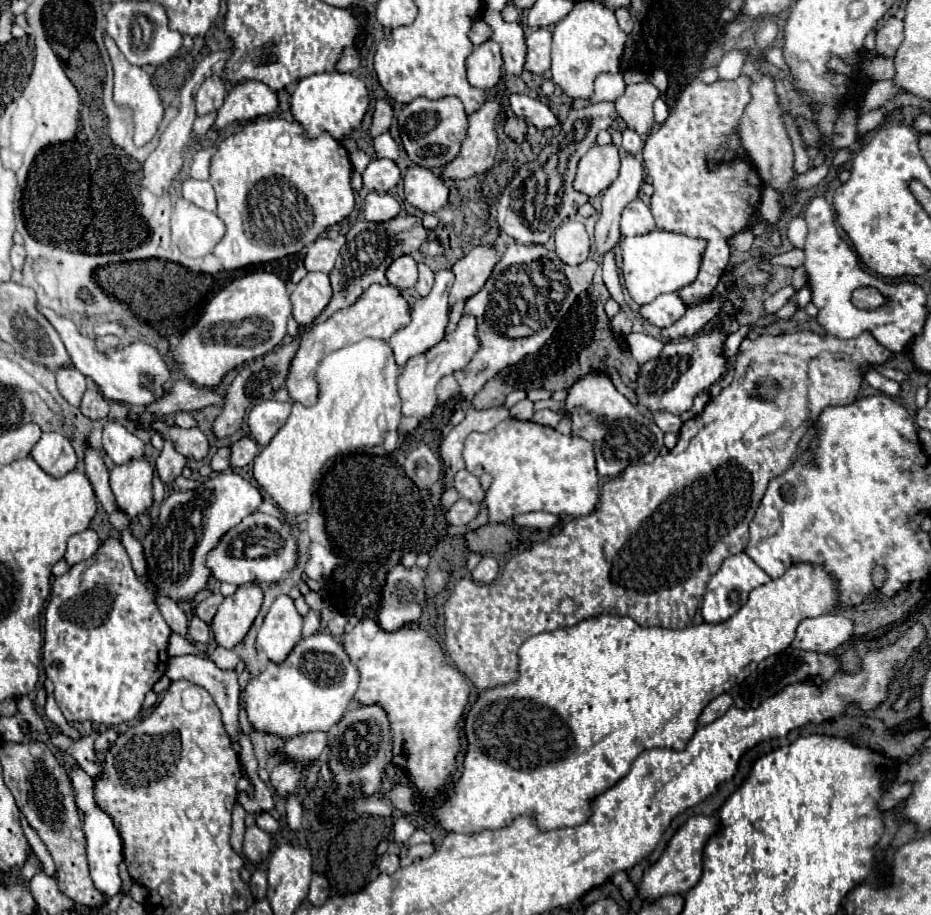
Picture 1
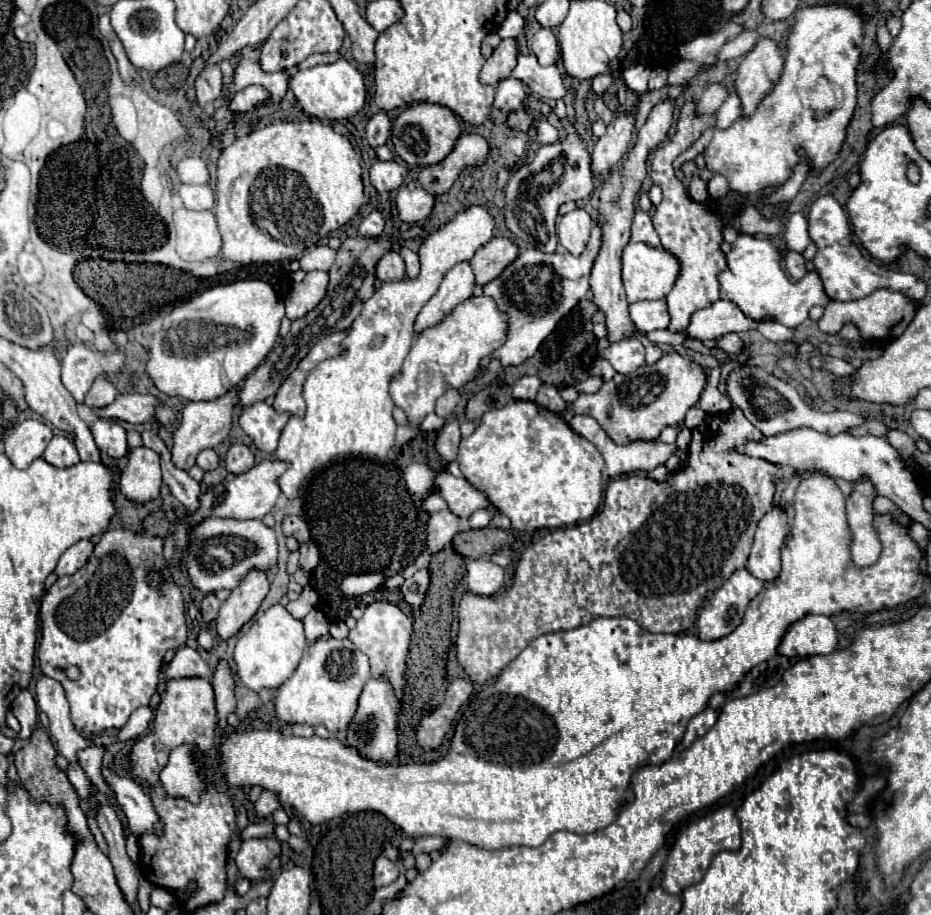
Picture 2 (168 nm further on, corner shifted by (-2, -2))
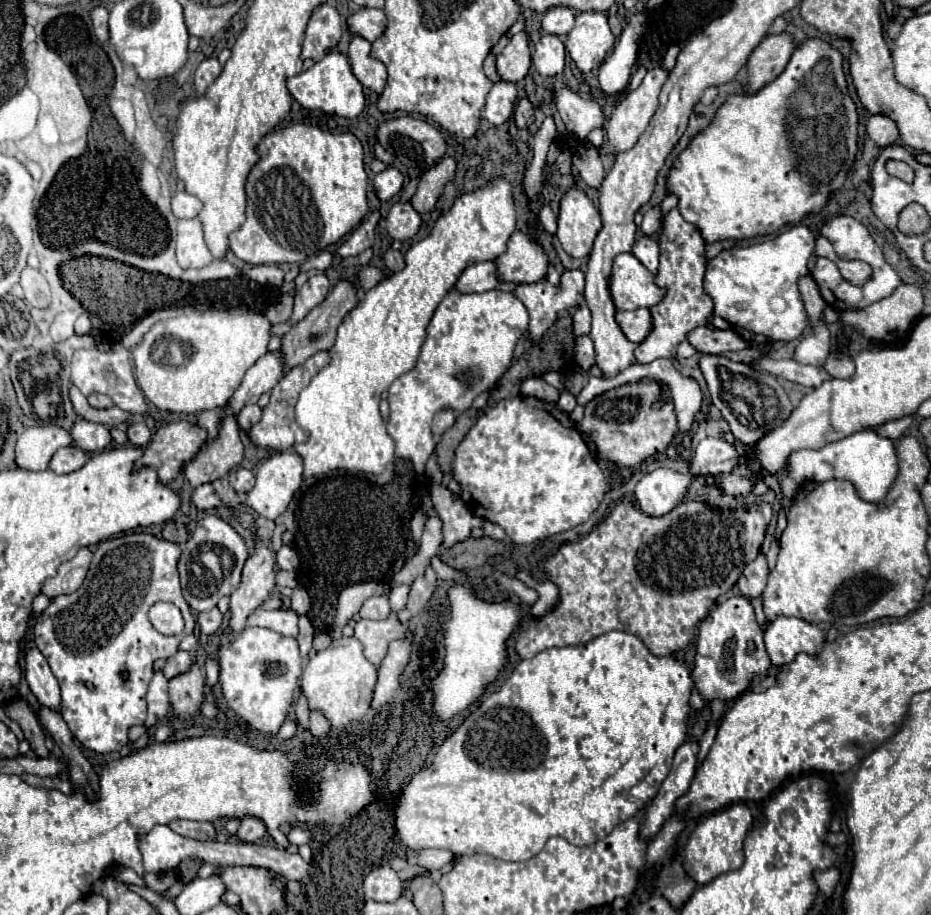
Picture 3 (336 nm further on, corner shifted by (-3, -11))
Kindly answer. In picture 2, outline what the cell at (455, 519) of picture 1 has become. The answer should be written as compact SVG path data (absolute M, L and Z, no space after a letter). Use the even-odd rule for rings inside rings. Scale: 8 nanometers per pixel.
M438 511L430 515L428 529L426 529L426 551L430 555L442 551L448 543L452 543L452 537L460 531L460 519L446 511Z

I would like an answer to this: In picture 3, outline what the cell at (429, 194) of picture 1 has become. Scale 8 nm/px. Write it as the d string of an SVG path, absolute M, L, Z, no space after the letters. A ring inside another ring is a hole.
M395 202L385 218L387 232L395 240L409 240L421 228L421 214L411 202Z

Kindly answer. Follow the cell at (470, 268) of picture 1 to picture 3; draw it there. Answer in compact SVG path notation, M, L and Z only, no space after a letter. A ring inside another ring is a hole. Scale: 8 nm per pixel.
M515 232L507 242L507 252L495 258L499 282L537 282L547 274L547 254L523 232Z

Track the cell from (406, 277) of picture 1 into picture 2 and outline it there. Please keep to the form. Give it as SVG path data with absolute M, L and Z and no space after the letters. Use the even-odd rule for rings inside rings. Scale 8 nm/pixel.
M396 251L384 253L376 265L376 277L380 281L398 281L404 277L404 273L404 261Z

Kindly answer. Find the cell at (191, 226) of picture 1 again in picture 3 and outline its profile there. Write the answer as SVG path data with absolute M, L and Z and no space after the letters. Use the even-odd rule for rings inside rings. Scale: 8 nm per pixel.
M199 218L179 220L177 260L183 268L203 268L213 262L213 256L203 238L203 224Z

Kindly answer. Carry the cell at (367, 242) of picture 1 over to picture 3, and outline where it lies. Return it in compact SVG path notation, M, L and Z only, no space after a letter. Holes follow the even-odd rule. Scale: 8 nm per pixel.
M339 280L335 288L329 292L329 296L315 308L311 310L295 328L291 328L283 336L283 346L281 346L281 356L283 356L283 374L287 374L291 368L301 366L307 358L317 354L319 350L329 350L335 344L339 324L345 320L345 316L357 306L357 284L351 280Z

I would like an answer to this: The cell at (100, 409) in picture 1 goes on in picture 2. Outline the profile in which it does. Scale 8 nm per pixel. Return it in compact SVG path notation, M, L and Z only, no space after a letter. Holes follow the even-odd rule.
M102 375L94 381L92 389L86 393L84 403L88 407L106 407L116 399L116 395L118 395L118 389L114 387L114 383L106 375Z

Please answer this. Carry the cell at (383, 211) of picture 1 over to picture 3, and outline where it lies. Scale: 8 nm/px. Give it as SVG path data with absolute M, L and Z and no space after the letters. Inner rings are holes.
M379 210L373 211L357 230L351 232L351 236L345 240L345 244L339 246L337 252L339 252L343 258L347 258L347 256L357 256L357 254L361 254L361 252L367 250L367 248L373 248L373 244L375 244L374 229L380 217Z

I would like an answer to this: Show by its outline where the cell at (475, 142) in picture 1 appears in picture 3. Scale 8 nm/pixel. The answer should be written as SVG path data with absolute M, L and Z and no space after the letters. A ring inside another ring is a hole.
M443 156L433 168L429 168L417 186L417 192L411 198L411 204L415 206L417 212L429 212L435 208L437 198L441 196L443 188L447 182L453 180L457 170L457 162L451 156Z

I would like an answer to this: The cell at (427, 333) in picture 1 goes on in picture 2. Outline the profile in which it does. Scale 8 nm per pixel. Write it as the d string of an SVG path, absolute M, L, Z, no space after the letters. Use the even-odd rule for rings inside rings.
M468 261L454 265L440 283L438 293L422 307L418 319L416 319L416 333L420 333L426 327L432 327L442 321L458 303L462 303L466 297L470 297L476 289L474 273Z

